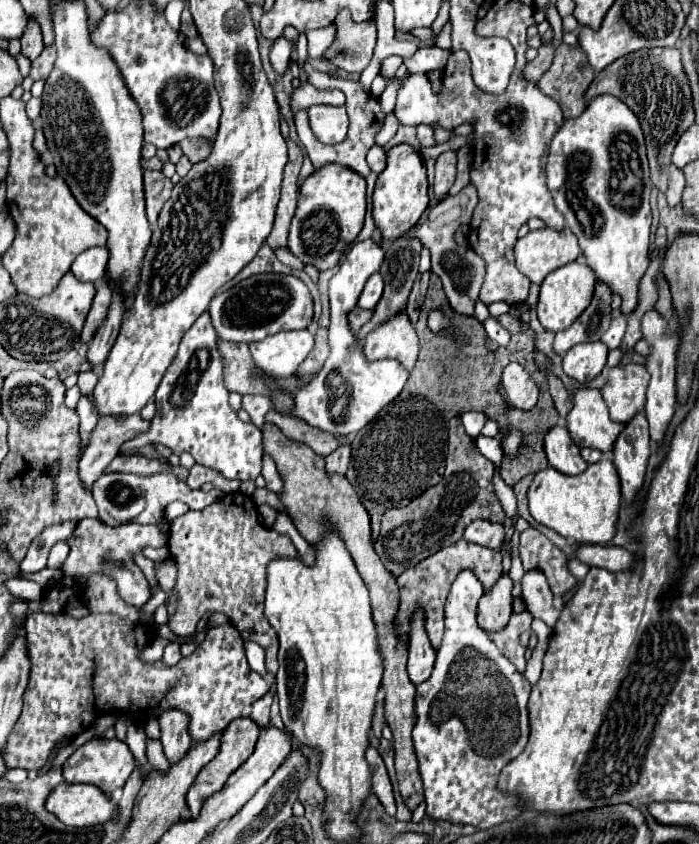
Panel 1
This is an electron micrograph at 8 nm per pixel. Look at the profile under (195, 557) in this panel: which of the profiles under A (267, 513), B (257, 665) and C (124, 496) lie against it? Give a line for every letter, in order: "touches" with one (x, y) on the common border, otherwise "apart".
A: touches (260, 520)
B: touches (265, 654)
C: touches (213, 502)

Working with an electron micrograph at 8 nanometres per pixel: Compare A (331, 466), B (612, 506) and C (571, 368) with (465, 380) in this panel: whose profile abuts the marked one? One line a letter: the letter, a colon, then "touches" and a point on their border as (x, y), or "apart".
A: touches (350, 461)
B: touches (541, 470)
C: apart

